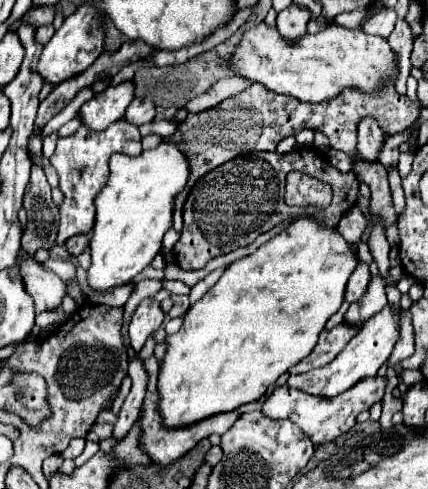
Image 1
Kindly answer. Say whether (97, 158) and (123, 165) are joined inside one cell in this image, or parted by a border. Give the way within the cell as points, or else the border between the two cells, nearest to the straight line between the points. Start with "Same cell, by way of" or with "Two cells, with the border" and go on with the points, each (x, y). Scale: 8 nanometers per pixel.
Two cells, with the border (90, 235), (95, 224), (96, 196), (104, 189), (110, 177), (110, 158), (115, 153), (138, 156), (143, 150)

